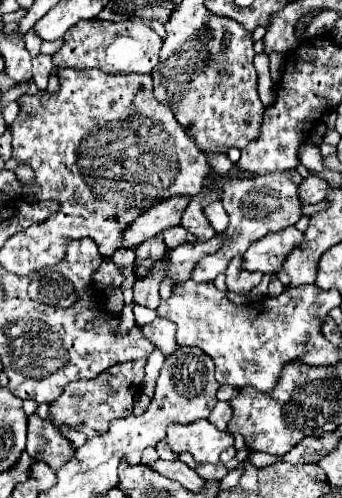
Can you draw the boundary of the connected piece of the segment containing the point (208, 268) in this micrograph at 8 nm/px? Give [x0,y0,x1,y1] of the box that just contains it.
[191,173,303,283]

